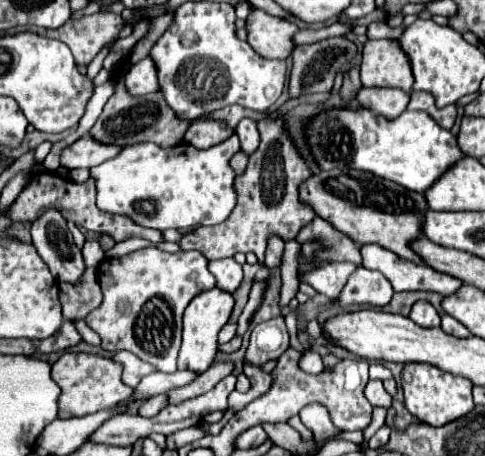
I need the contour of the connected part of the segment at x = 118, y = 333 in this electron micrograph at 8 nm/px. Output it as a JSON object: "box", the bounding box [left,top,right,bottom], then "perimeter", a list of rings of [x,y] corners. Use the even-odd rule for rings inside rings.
{"box":[85,246,215,372],"perimeter":[[[147,246],[123,258],[105,258],[97,268],[97,280],[103,290],[103,302],[97,310],[87,314],[85,322],[91,330],[95,330],[101,336],[103,340],[101,348],[107,352],[129,350],[135,356],[139,356],[143,362],[151,364],[157,372],[175,372],[177,354],[181,346],[183,310],[197,294],[215,288],[215,278],[207,270],[207,258],[201,252],[169,254],[169,252],[159,250],[157,246]]]}

